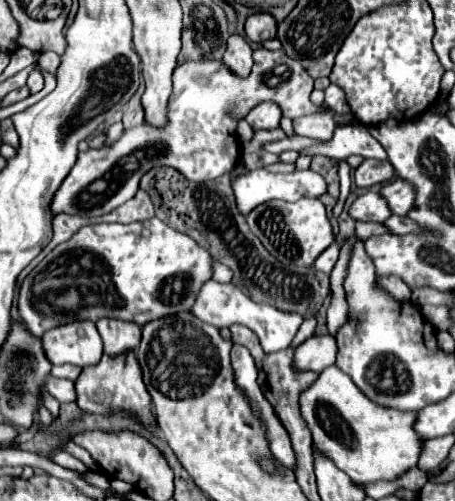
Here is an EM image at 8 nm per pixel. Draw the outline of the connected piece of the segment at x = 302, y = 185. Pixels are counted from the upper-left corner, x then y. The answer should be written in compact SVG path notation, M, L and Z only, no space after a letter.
M238 161L240 169L246 169L246 173L238 175L238 181L234 181L234 195L236 195L236 203L238 209L248 215L256 205L266 203L270 199L284 199L284 201L298 201L302 197L320 197L324 193L328 193L328 183L326 179L312 171L312 169L304 169L304 171L296 171L296 173L270 173L266 169L248 169L244 165L244 161Z

